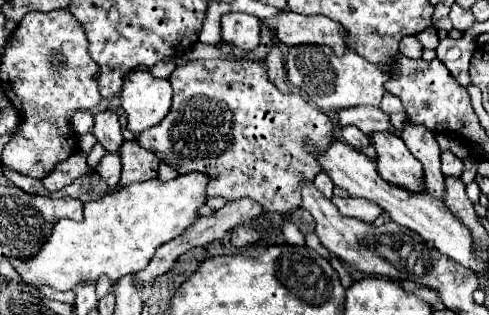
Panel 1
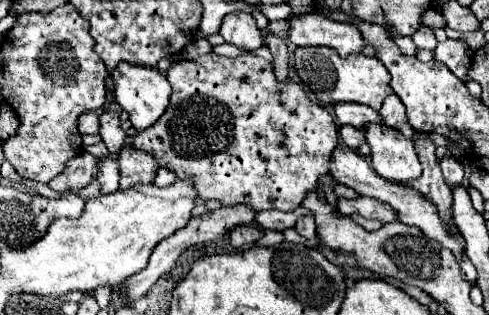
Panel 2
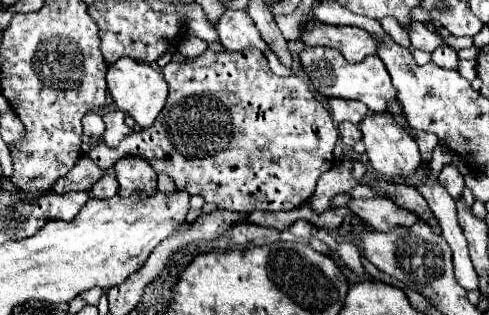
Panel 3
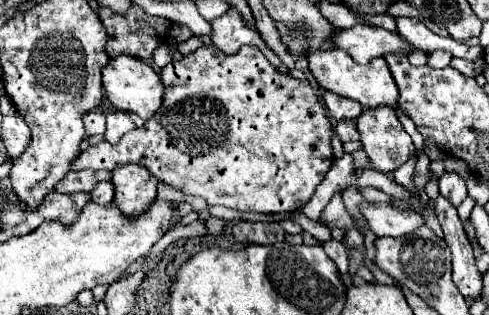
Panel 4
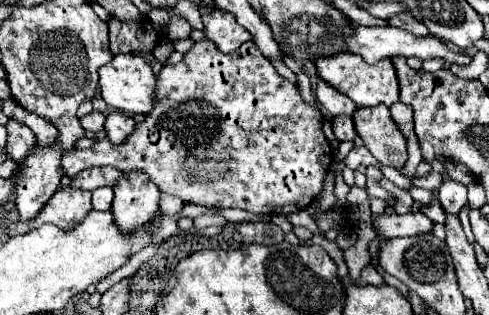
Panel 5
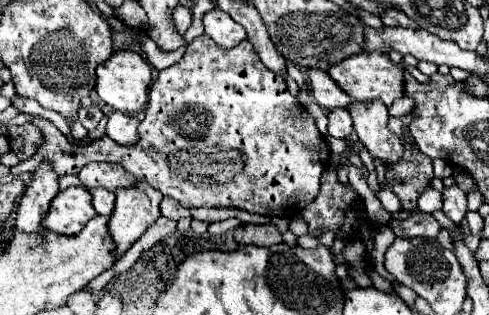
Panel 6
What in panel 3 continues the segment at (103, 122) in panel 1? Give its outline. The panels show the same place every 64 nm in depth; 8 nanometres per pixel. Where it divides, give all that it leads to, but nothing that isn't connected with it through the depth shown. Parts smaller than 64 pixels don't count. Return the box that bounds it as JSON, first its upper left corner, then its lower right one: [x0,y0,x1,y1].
[102,110,132,148]

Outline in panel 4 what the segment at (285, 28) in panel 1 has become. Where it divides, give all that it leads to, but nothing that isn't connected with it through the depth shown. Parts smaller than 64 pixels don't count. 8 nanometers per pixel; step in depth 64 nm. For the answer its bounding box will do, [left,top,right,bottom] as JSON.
[336,24,416,64]

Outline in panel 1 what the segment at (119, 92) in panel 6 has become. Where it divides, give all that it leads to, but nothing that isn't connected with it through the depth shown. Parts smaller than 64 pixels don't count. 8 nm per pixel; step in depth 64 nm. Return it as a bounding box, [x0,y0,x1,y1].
[120,70,172,134]

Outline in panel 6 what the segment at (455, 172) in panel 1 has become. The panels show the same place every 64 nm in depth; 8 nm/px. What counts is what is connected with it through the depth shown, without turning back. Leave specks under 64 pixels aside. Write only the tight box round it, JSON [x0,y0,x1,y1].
[442,186,468,224]

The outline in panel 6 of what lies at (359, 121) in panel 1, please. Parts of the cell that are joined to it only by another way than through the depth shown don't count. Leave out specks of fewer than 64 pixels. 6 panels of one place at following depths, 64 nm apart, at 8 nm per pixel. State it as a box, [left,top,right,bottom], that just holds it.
[308,68,352,110]

